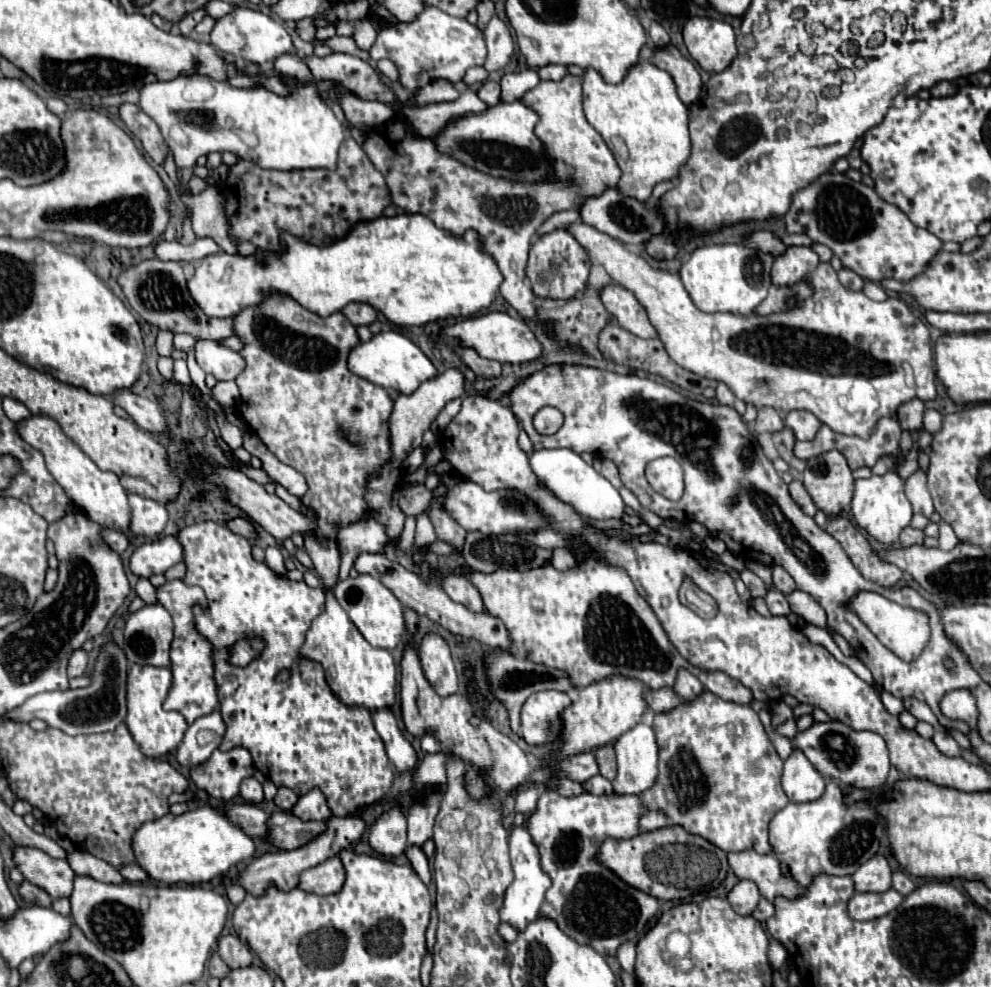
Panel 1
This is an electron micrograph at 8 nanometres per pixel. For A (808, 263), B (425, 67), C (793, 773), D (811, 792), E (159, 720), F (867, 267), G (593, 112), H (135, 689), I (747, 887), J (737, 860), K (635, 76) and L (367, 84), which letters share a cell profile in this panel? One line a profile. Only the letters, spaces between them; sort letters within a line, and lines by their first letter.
A
B
C D
E H
F
G K
I
J
L

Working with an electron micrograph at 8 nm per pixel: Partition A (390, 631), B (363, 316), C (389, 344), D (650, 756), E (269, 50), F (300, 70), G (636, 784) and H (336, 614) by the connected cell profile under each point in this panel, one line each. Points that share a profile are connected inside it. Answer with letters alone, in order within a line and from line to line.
A
B
C
D G
E
F
H

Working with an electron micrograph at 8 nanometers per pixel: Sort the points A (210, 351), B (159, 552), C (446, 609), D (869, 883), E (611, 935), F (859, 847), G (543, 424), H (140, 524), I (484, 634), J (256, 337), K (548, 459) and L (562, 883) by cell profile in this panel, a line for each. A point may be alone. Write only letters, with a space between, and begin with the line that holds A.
A
B
C I
D
E L
F
G
H
J
K

